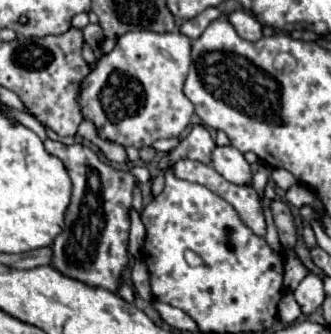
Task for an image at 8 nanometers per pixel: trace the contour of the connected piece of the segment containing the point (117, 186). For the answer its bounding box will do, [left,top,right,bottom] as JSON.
[44,140,138,292]

